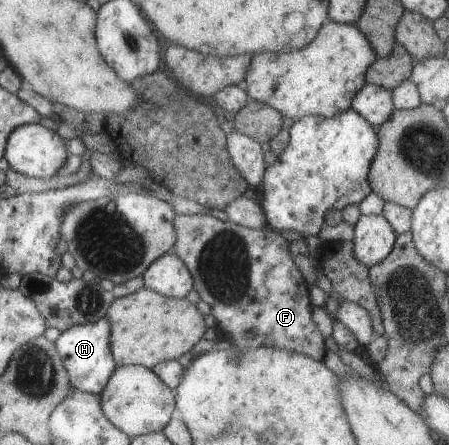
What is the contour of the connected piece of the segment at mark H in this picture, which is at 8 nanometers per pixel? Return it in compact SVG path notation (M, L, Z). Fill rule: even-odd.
M107 317L92 324L70 327L57 339L56 346L66 367L70 384L77 390L90 394L100 394L107 385L113 371L118 366L110 348L110 323Z

